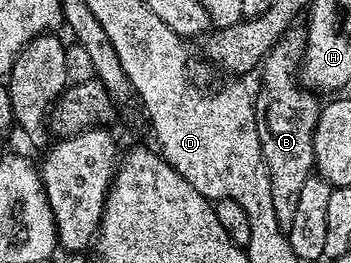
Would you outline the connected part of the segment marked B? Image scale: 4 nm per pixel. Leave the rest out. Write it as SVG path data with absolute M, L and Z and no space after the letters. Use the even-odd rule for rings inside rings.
M293 26L282 35L272 46L272 50L262 59L262 85L258 88L258 96L253 97L254 113L256 114L256 134L260 138L260 150L264 158L264 166L268 170L268 186L272 190L272 207L276 210L276 222L284 230L289 230L296 215L296 205L300 199L300 189L304 182L315 171L314 167L314 131L318 121L320 100L308 88L300 83L300 57L306 46L306 34L301 27Z

